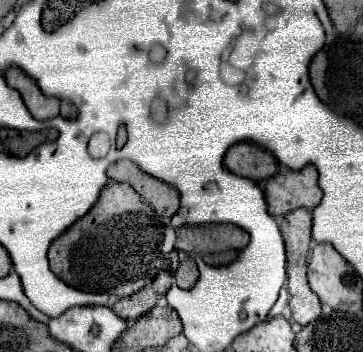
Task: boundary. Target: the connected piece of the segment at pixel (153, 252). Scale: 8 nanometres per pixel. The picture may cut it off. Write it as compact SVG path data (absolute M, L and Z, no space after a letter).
M110 180L102 188L100 198L90 208L90 212L84 218L76 220L66 232L62 232L50 244L50 248L48 248L50 268L60 280L68 282L74 288L80 288L86 292L106 292L106 294L114 294L118 298L132 296L134 292L138 292L140 288L150 284L158 272L156 262L160 258L162 234L164 234L162 224L156 222L156 212L152 210L152 206L148 206L148 202L144 202L130 184Z

